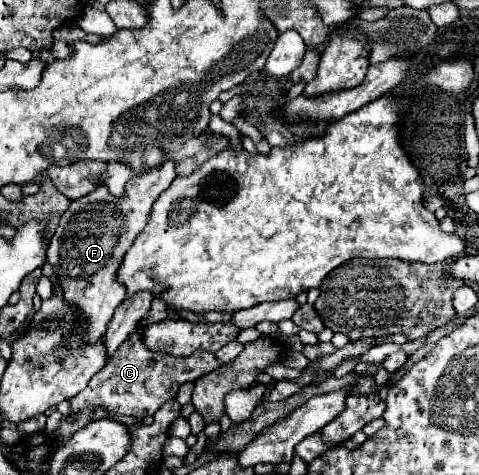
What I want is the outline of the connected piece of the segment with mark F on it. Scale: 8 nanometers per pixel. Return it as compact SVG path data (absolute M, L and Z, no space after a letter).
M165 161L157 169L135 175L129 185L125 185L125 195L121 195L121 199L113 199L109 189L101 185L93 193L71 201L69 209L61 215L47 249L47 263L59 279L65 303L79 317L77 335L83 345L97 343L105 335L113 313L125 299L125 287L115 281L117 267L137 235L145 229L153 203L175 177L177 165Z

